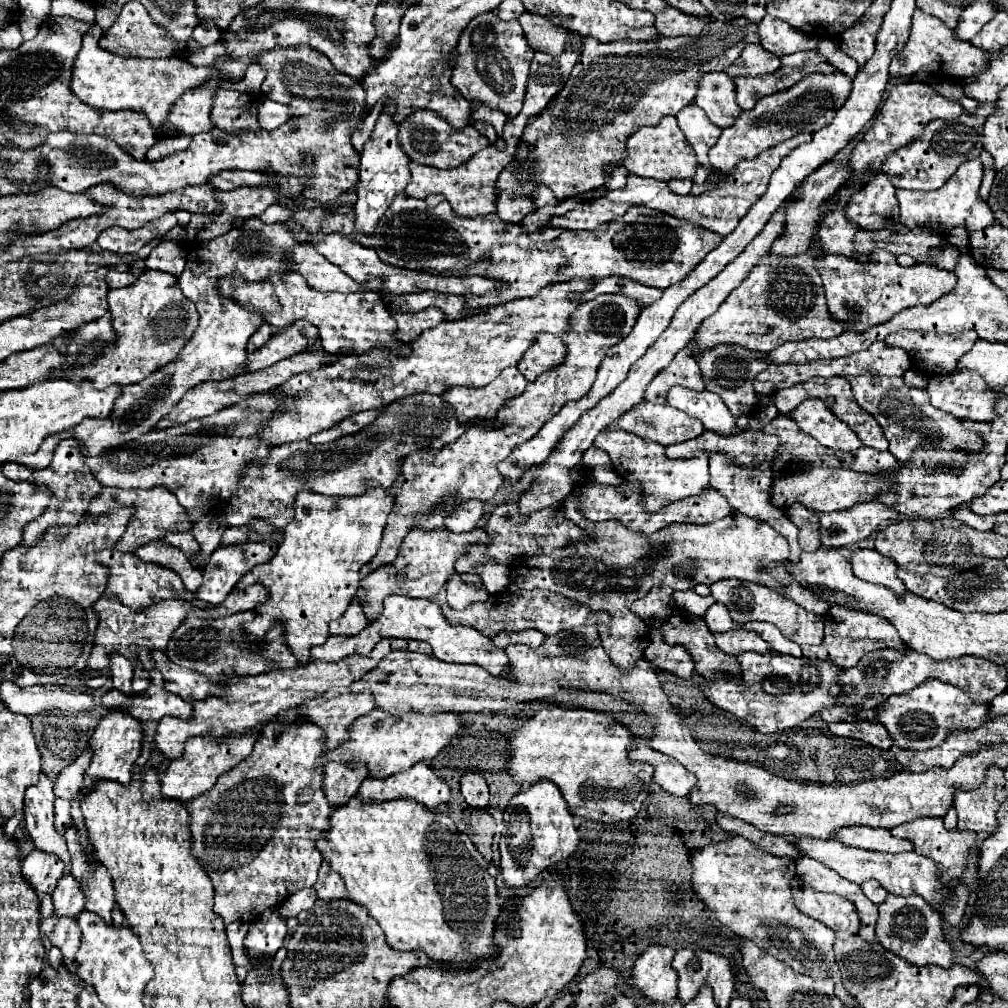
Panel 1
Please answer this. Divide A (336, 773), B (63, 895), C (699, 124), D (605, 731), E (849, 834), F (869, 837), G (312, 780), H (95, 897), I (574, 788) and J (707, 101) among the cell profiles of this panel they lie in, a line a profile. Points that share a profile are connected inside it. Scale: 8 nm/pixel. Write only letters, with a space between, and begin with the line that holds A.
A
B
C
D I
E F
G
H
J

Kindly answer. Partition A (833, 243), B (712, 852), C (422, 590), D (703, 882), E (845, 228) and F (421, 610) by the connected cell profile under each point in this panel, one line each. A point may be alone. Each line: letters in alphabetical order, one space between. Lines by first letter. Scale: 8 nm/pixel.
A E
B D
C
F

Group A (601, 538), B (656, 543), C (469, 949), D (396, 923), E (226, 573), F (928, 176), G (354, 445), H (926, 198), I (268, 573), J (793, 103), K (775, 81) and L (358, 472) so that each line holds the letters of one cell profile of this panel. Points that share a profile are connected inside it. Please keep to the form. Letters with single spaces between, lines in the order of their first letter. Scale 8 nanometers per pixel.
A B
C D
E
F
G L
H
I
J
K

